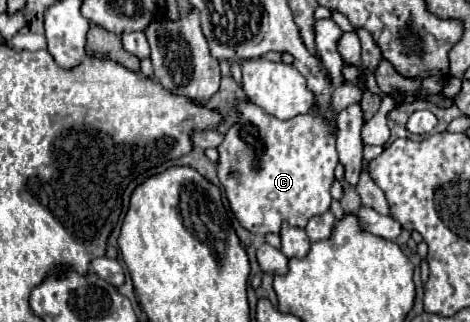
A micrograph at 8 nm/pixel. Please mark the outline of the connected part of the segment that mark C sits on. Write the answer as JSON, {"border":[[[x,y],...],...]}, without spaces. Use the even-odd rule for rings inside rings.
{"border":[[[245,98],[245,100],[237,100],[235,106],[237,106],[237,110],[239,110],[239,122],[235,122],[235,124],[225,132],[223,142],[217,146],[217,152],[219,152],[217,178],[219,178],[219,182],[223,184],[225,198],[229,200],[229,206],[231,206],[235,218],[239,220],[239,224],[241,224],[245,230],[249,230],[249,232],[253,232],[253,234],[261,234],[261,236],[265,236],[265,234],[269,234],[269,232],[279,234],[283,222],[287,222],[289,226],[305,228],[307,222],[309,222],[309,218],[327,212],[329,206],[331,206],[331,200],[333,200],[333,198],[331,198],[331,186],[333,186],[333,182],[335,182],[335,166],[337,166],[337,162],[339,162],[337,150],[335,150],[335,124],[333,124],[333,122],[325,122],[323,118],[317,118],[317,116],[311,116],[311,114],[307,114],[307,116],[297,116],[297,118],[293,118],[293,120],[277,120],[277,118],[273,118],[271,114],[265,114],[259,106],[255,106],[255,104],[253,104],[251,100],[247,100],[247,98]]]}

